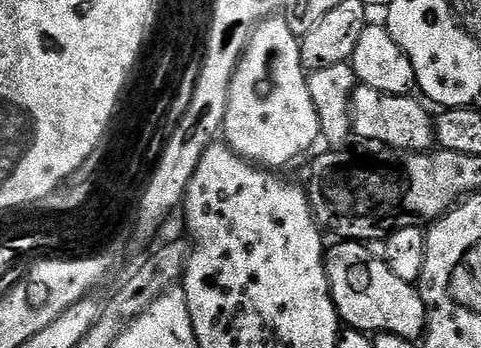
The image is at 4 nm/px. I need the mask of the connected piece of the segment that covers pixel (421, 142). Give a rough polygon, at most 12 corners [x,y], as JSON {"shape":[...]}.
{"shape":[[357,85],[352,134],[431,151],[434,118],[412,96]]}

